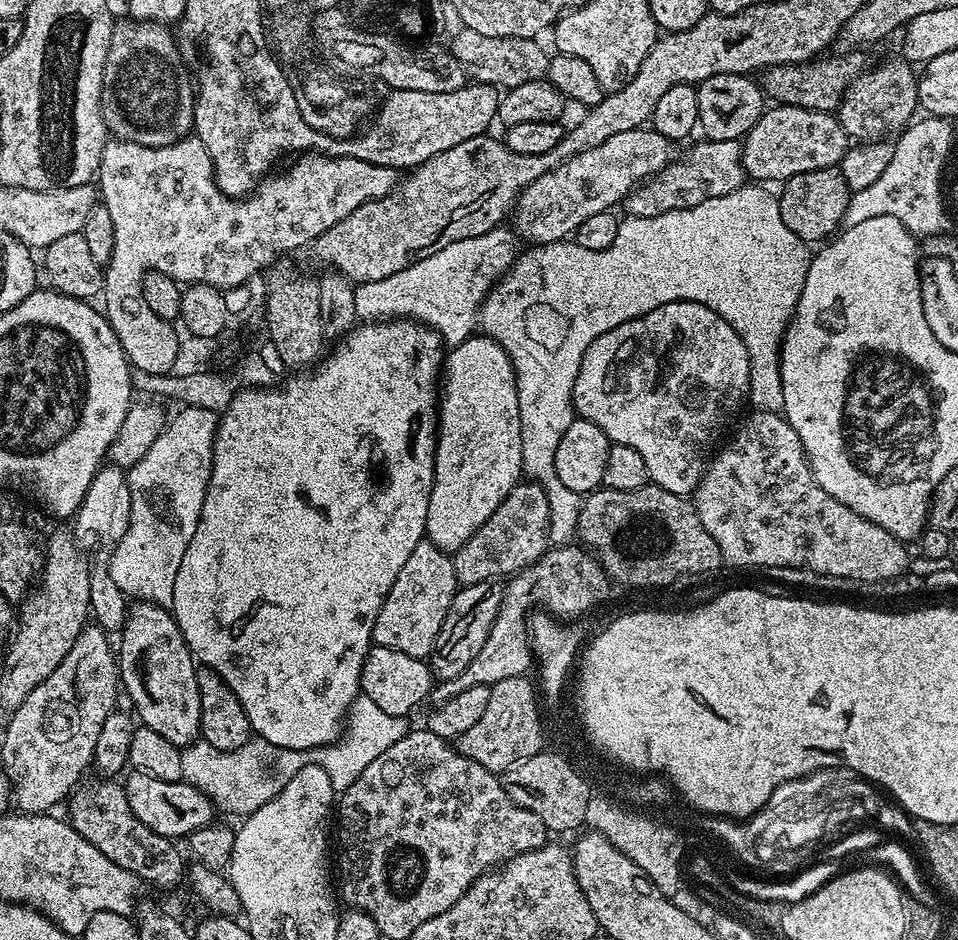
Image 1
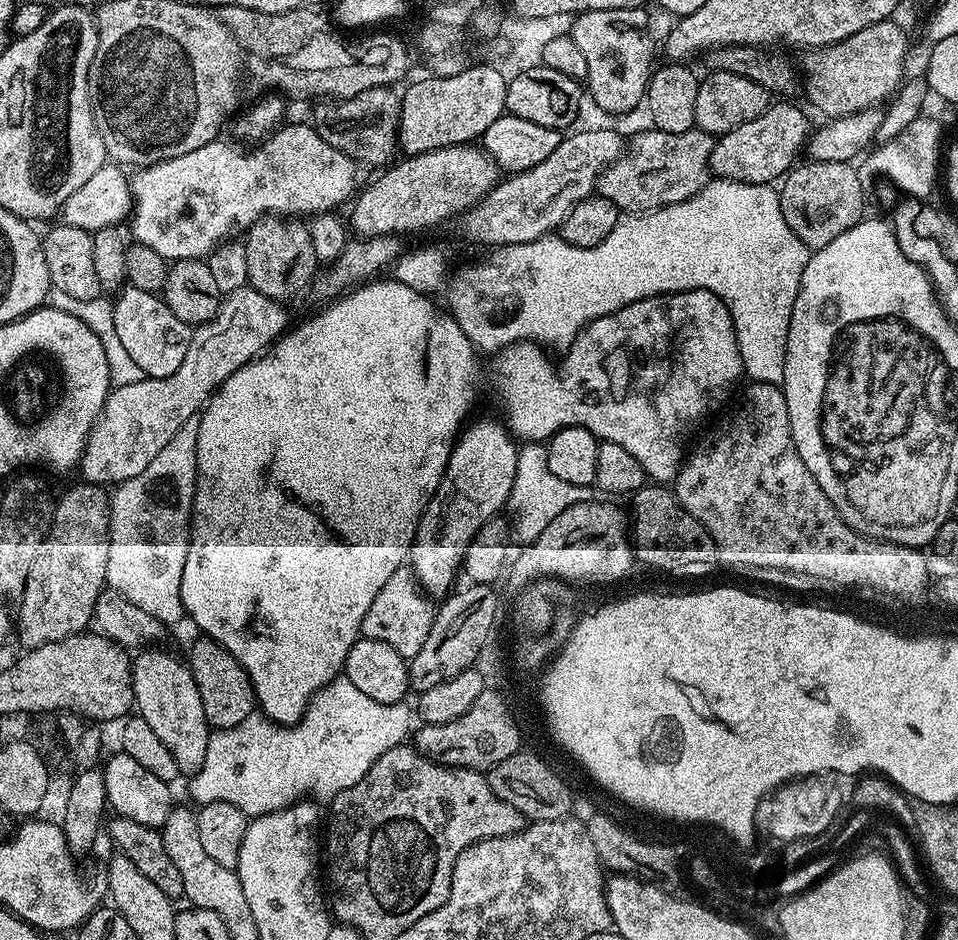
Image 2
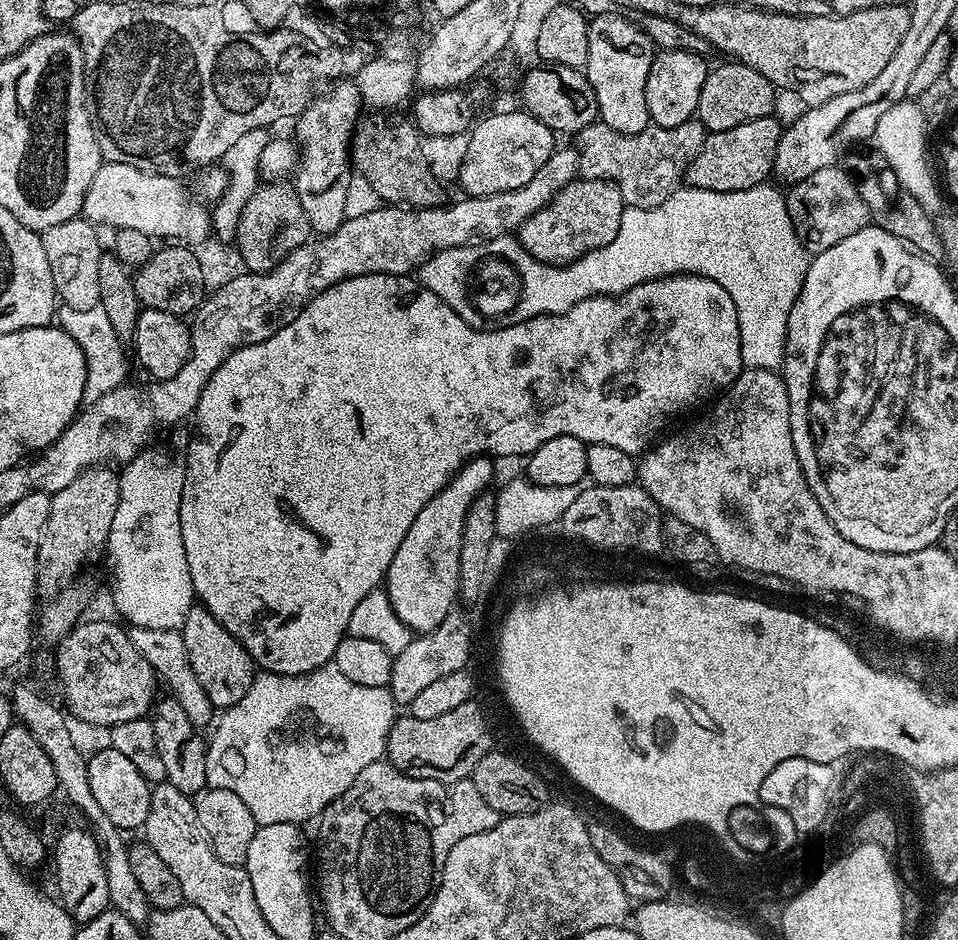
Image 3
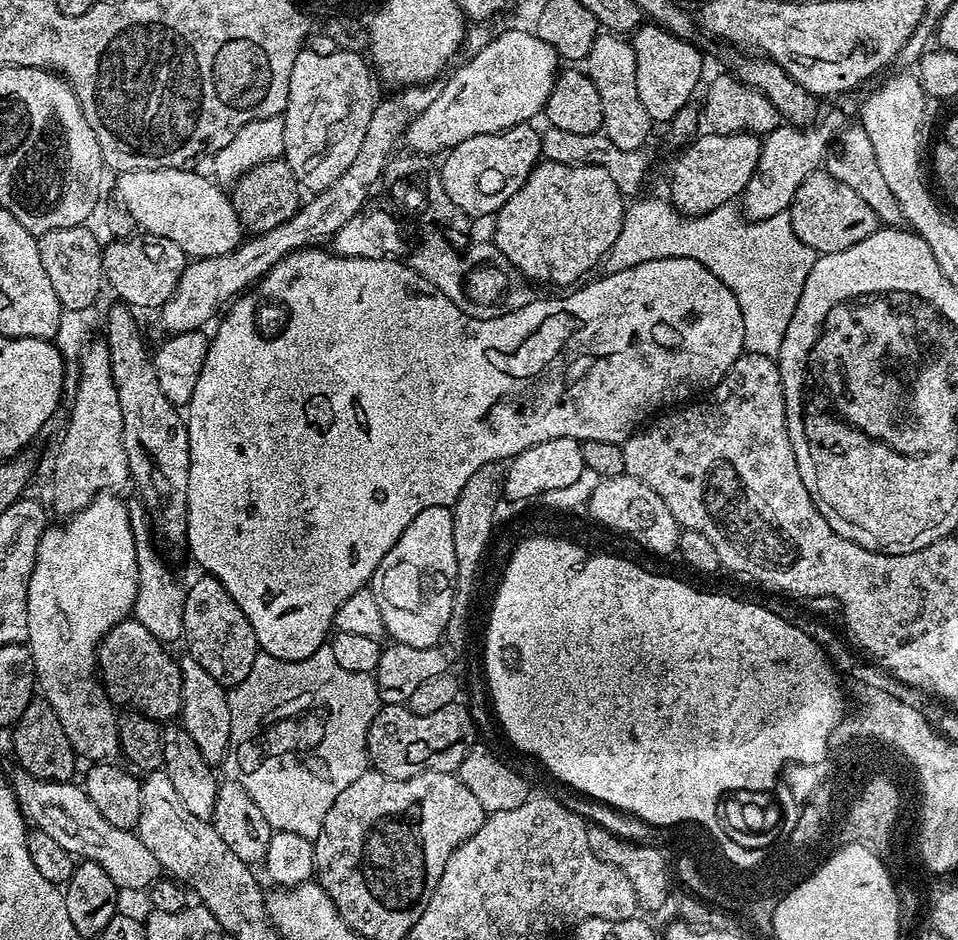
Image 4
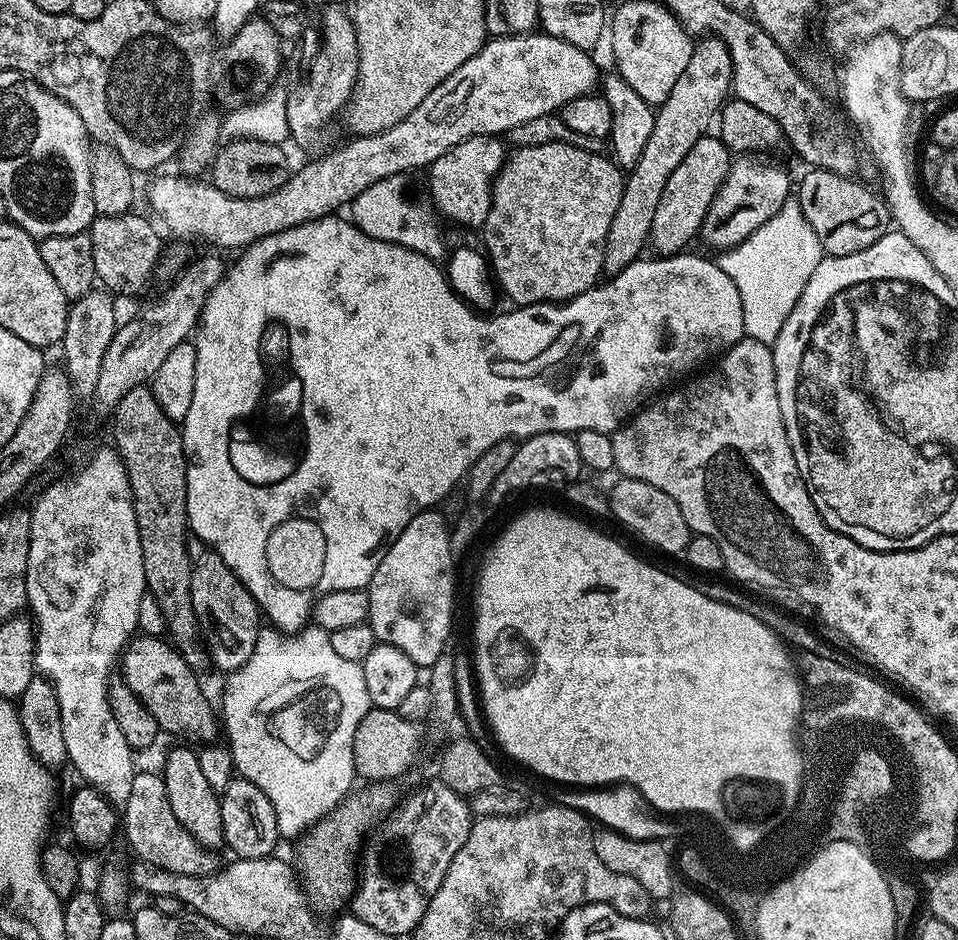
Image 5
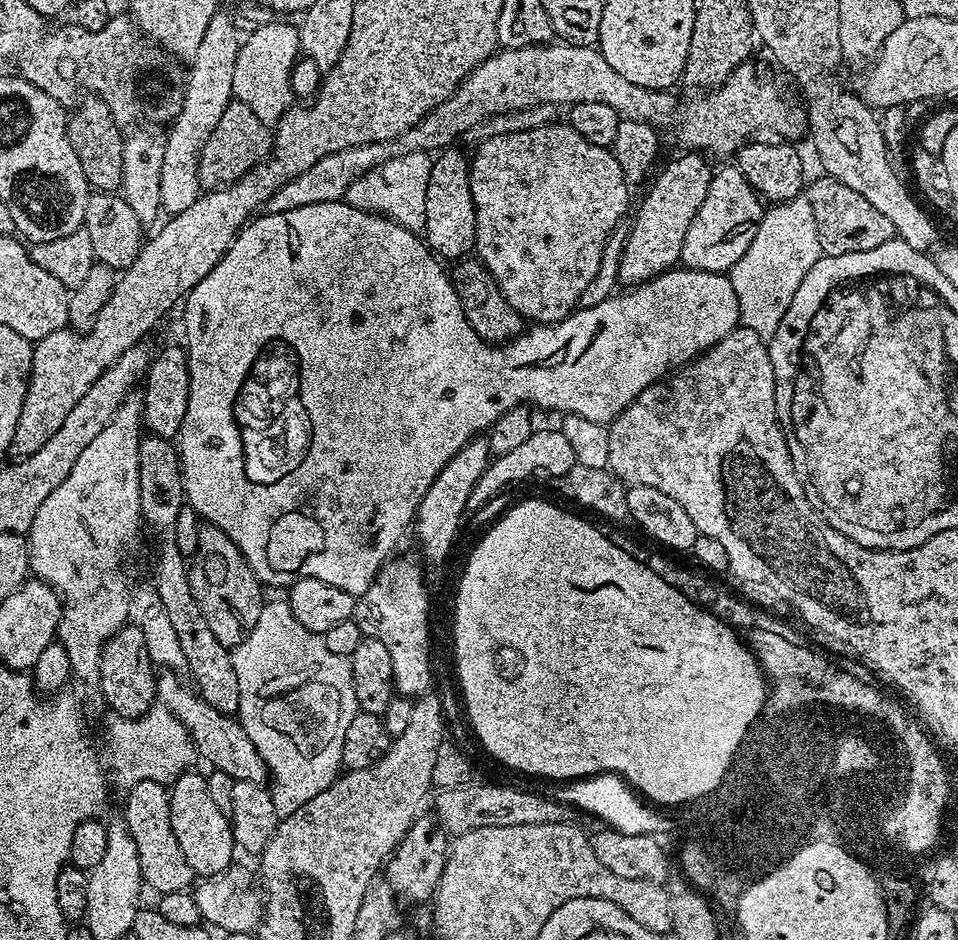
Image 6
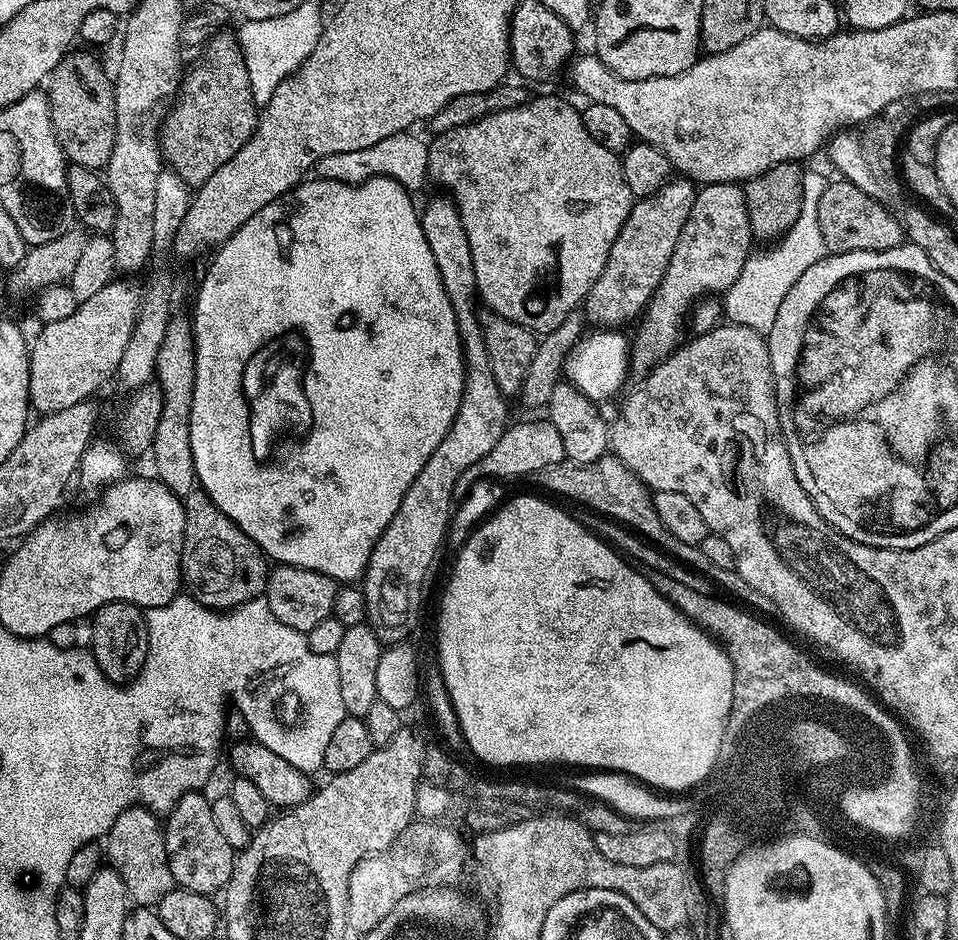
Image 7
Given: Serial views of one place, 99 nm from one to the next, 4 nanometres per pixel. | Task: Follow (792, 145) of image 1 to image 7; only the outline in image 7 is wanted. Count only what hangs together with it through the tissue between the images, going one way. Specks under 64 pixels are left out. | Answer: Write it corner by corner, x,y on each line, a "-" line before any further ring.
672,178
654,194
639,197
633,203
614,246
610,246
606,266
582,305
589,325
616,330
627,320
635,321
647,309
648,301
666,274
666,266
670,266
678,234
682,234
682,226
686,226
686,218
690,218
697,191
693,181

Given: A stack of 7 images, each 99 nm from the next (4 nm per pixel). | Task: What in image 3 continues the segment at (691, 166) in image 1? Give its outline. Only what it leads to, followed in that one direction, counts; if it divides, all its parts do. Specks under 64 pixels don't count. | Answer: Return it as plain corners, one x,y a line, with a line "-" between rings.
696,118
682,122
682,126
649,126
629,136
597,122
575,133
579,175
585,180
608,180
616,184
629,208
653,208
666,202
685,183
688,163
698,154
705,135
704,125

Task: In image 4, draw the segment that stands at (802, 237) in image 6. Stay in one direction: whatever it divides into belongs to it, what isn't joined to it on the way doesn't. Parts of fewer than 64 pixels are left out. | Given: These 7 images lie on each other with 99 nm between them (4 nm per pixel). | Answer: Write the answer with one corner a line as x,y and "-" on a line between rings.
667,199
639,200
632,202
637,204
627,205
622,230
606,257
607,271
626,270
658,258
694,258
694,262
702,262
702,266
706,266
706,270
710,270
710,274
718,277
732,291
734,298
738,298
738,306
742,310
745,352
779,357
782,338
786,338
786,326
790,326
790,318
794,318
802,286
806,286
806,278
818,255
810,246
806,246
806,242
802,242
802,238
798,238
798,234
794,234
794,226
787,212
779,212
765,220
731,224
724,220
724,208
689,218
680,215

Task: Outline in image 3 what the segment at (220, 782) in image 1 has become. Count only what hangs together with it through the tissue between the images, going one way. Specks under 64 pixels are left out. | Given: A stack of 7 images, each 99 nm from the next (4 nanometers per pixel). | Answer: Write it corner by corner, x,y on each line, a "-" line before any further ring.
335,663
326,664
323,668
315,668
313,672
303,672
301,676
280,676
277,672
261,671
253,679
250,690
246,690
246,698
242,698
242,702
229,708
232,712
223,709
223,713
228,715
228,720
218,720
210,732
210,736
216,740
216,772
220,772
220,780
224,780
224,784
228,784
228,790
234,791
243,802
246,802
250,813
260,826
272,823
299,825
300,820
315,821
326,805
350,790
354,778
358,778
358,774
362,774
362,770
366,770
366,766
370,766
375,760
385,759
388,735
392,729
392,723
398,719
396,699
392,697
387,688
358,686
358,682
350,682
350,678
346,678
346,674
342,674
342,670
338,670

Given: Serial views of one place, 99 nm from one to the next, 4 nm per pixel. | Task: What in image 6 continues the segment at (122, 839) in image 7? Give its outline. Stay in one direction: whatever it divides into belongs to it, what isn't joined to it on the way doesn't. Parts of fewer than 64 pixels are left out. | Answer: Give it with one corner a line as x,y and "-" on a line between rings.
143,780
127,789
128,801
124,804
122,815
134,838
134,846
138,848
140,878
148,884
156,894
166,892
183,892
194,884
192,871
186,866
186,858
182,858
182,850
178,850
178,838
174,838
174,826
170,826
170,806
167,787
153,780

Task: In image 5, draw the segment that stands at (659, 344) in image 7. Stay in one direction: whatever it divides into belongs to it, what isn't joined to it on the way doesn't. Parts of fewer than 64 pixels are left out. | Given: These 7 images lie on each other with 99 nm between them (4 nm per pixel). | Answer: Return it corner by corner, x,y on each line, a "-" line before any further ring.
744,154
733,159
732,169
726,174
714,202
710,202
710,210
704,219
704,225
700,228
700,236
710,247
715,250
727,250
738,246
758,226
770,222
778,210
790,199
791,190
794,188
794,180
788,177
784,168
776,164
763,164
763,159
753,158

